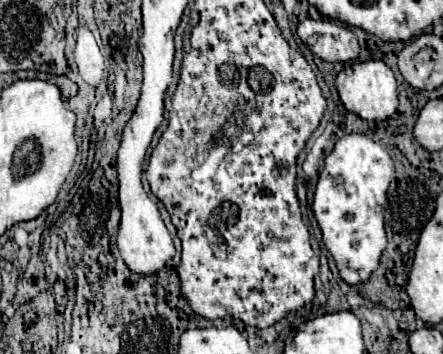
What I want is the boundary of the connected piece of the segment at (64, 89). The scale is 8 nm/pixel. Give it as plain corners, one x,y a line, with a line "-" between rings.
32,72
32,74
30,74
30,78
40,78
40,80
48,80
48,82
56,84
56,86
60,88
63,99
73,97
78,92
78,86
76,86
76,84
74,84
74,82
70,80
70,78
66,78
66,76
54,76
54,74
42,74
42,72

